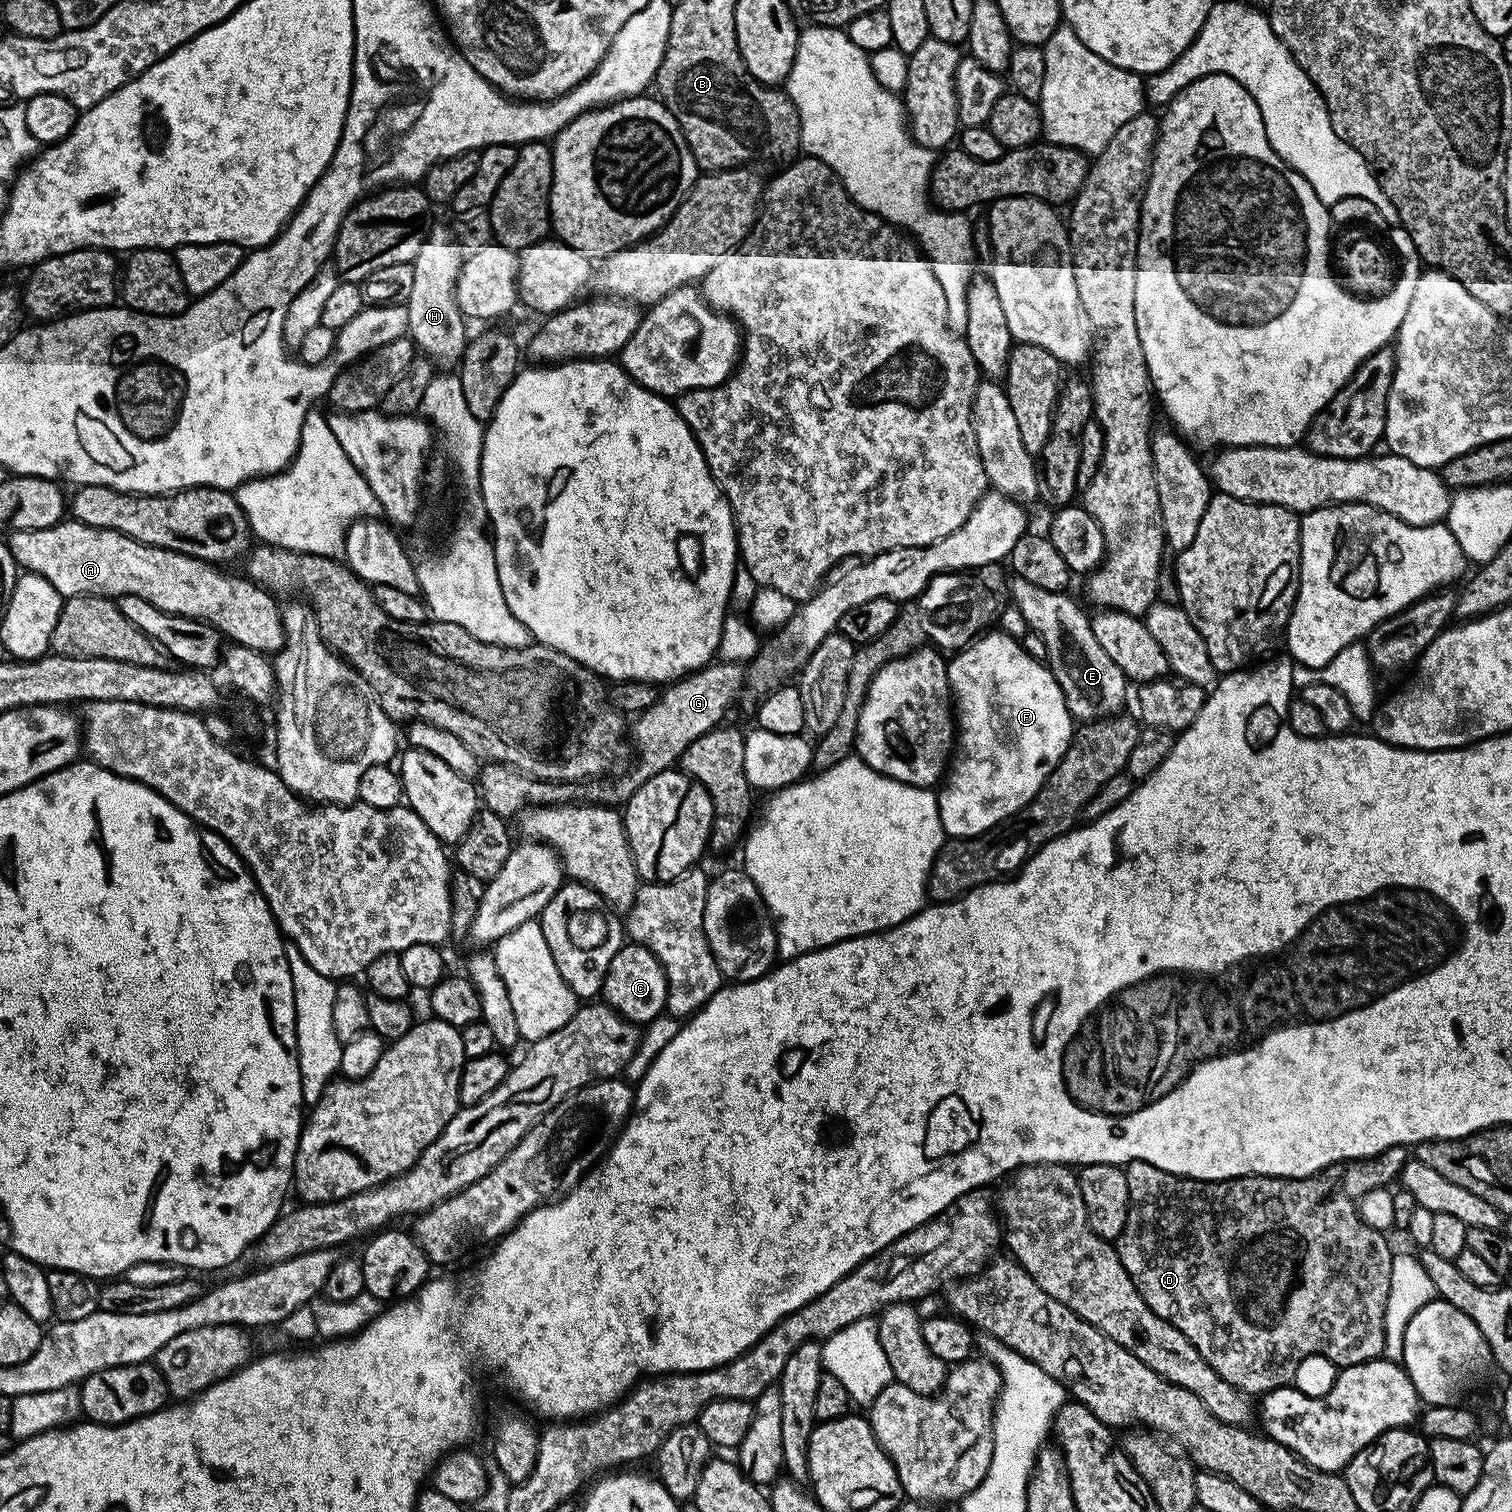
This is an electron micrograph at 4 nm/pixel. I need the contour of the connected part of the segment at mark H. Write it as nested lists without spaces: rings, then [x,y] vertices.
[[[433,227],[422,242],[416,259],[412,261],[414,286],[410,289],[408,310],[408,336],[413,345],[440,370],[452,370],[464,357],[464,348],[470,339],[464,315],[458,310],[456,283],[464,265],[465,249],[456,240],[453,229]]]

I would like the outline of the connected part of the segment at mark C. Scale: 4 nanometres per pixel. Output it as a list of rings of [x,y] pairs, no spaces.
[[[626,942],[614,954],[614,962],[610,962],[610,970],[604,979],[604,990],[602,993],[603,1003],[608,1004],[619,1016],[624,1016],[631,1024],[645,1026],[651,1020],[656,1020],[668,1007],[668,983],[666,974],[646,950],[646,946]]]

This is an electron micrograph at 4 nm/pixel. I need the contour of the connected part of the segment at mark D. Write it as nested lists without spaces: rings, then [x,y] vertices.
[[[1399,1144],[1382,1150],[1377,1156],[1367,1156],[1364,1160],[1345,1160],[1342,1164],[1332,1164],[1312,1176],[1290,1178],[1251,1175],[1234,1176],[1230,1180],[1191,1180],[1188,1176],[1175,1176],[1166,1170],[1158,1170],[1150,1162],[1131,1160],[1124,1168],[1126,1186],[1130,1186],[1130,1210],[1122,1234],[1114,1241],[1116,1253],[1152,1313],[1170,1322],[1170,1326],[1182,1330],[1198,1354],[1202,1354],[1204,1361],[1223,1380],[1230,1382],[1230,1386],[1242,1393],[1263,1394],[1291,1385],[1296,1379],[1302,1358],[1307,1356],[1324,1356],[1340,1368],[1364,1364],[1384,1356],[1384,1315],[1388,1312],[1388,1295],[1394,1292],[1394,1282],[1390,1278],[1394,1249],[1388,1245],[1389,1237],[1385,1233],[1366,1226],[1360,1216],[1358,1202],[1370,1190],[1388,1188],[1391,1180],[1393,1183],[1399,1177],[1409,1158],[1409,1149]]]

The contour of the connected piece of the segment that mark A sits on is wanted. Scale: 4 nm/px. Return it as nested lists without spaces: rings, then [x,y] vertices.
[[[65,518],[60,523],[42,530],[13,532],[7,537],[6,543],[17,565],[25,573],[46,578],[46,582],[50,582],[50,586],[54,586],[54,590],[58,590],[62,598],[137,596],[146,598],[150,606],[163,612],[206,622],[218,629],[221,637],[255,652],[275,654],[284,646],[284,613],[281,605],[279,603],[276,605],[277,597],[267,588],[261,588],[253,580],[248,579],[247,575],[231,576],[230,573],[224,572],[228,570],[209,564],[207,560],[199,560],[158,546],[146,546],[126,534],[118,534],[118,530],[102,530],[86,526],[71,518]]]

